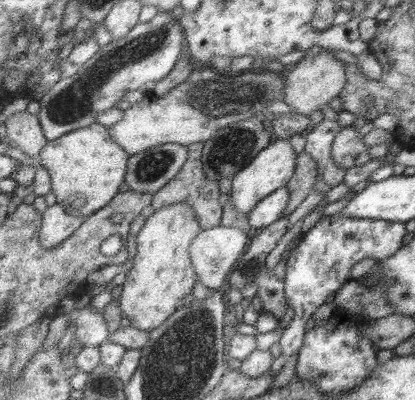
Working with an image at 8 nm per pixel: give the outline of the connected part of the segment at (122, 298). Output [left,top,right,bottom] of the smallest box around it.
[118,203,200,333]

